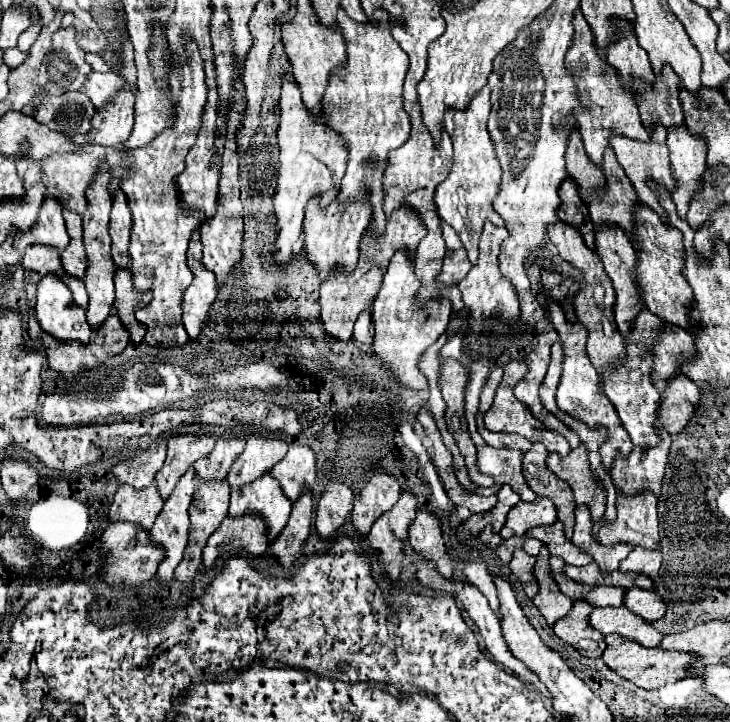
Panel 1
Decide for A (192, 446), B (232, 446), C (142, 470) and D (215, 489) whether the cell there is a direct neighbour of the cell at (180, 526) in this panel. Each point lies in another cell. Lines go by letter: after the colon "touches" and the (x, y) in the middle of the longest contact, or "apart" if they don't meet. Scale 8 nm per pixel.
A: touches (177, 480)
B: touches (195, 473)
C: apart
D: touches (187, 530)

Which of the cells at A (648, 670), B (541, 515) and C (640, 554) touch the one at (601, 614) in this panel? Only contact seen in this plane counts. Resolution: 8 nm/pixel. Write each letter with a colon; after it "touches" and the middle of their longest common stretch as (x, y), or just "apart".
A: touches (631, 639)
B: apart
C: apart

